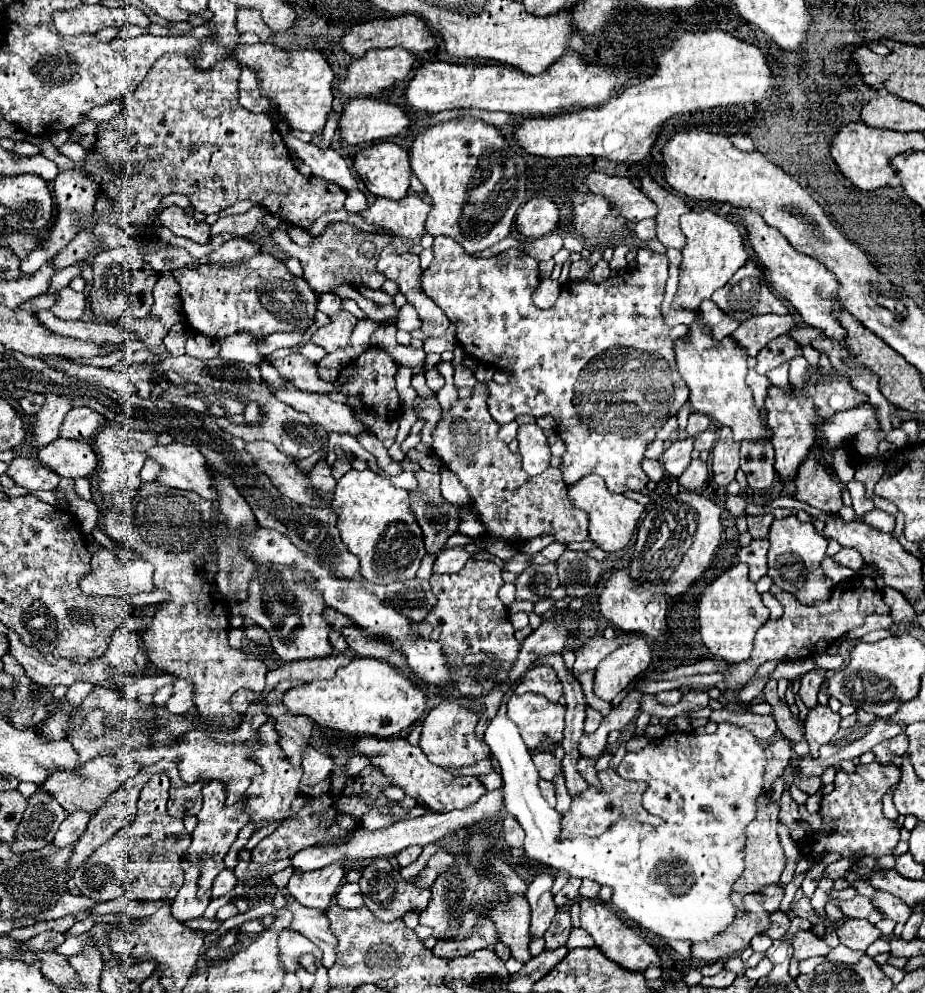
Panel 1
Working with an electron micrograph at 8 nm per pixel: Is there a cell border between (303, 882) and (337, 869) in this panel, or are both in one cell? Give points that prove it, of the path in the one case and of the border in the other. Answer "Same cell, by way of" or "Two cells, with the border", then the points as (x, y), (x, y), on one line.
Same cell, by way of (326, 887)

